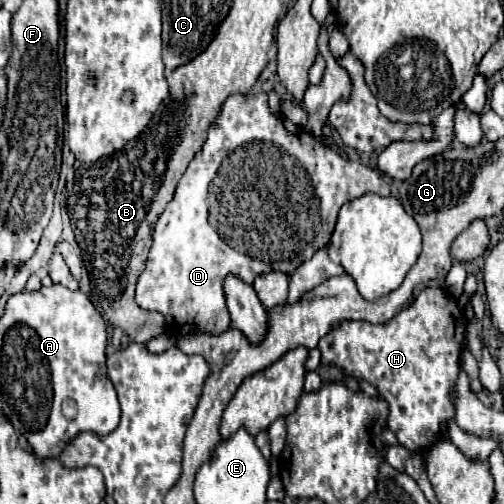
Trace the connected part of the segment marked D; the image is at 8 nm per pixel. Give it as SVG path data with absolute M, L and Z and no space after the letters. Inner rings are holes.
M266 93L256 97L234 95L224 103L202 151L190 161L176 187L174 199L156 223L146 269L136 285L136 303L142 309L162 313L168 329L174 333L224 333L230 327L222 293L222 281L228 273L238 275L244 283L252 283L258 275L268 271L290 275L302 261L308 261L316 249L328 245L340 207L366 193L390 195L390 185L378 171L342 159L336 151L324 147L316 137L310 137L310 133L302 131L286 117L272 115ZM228 241L236 241L236 247Z

